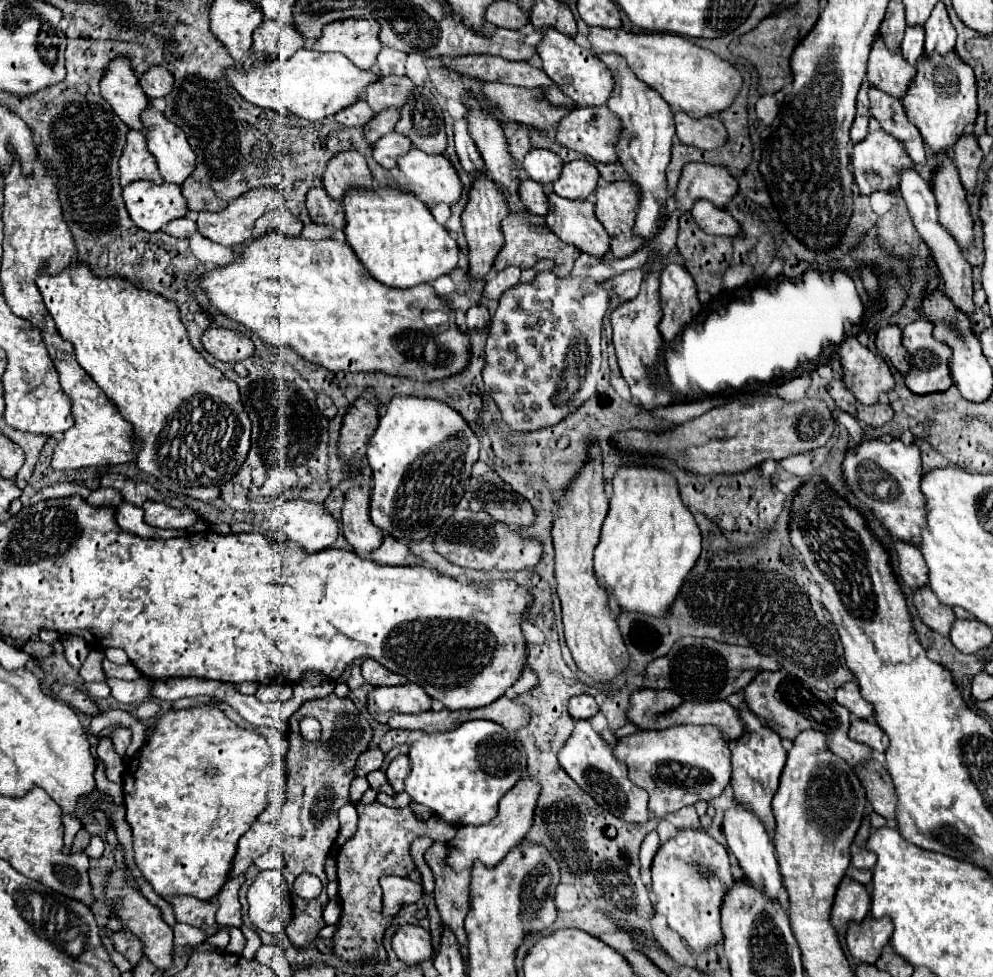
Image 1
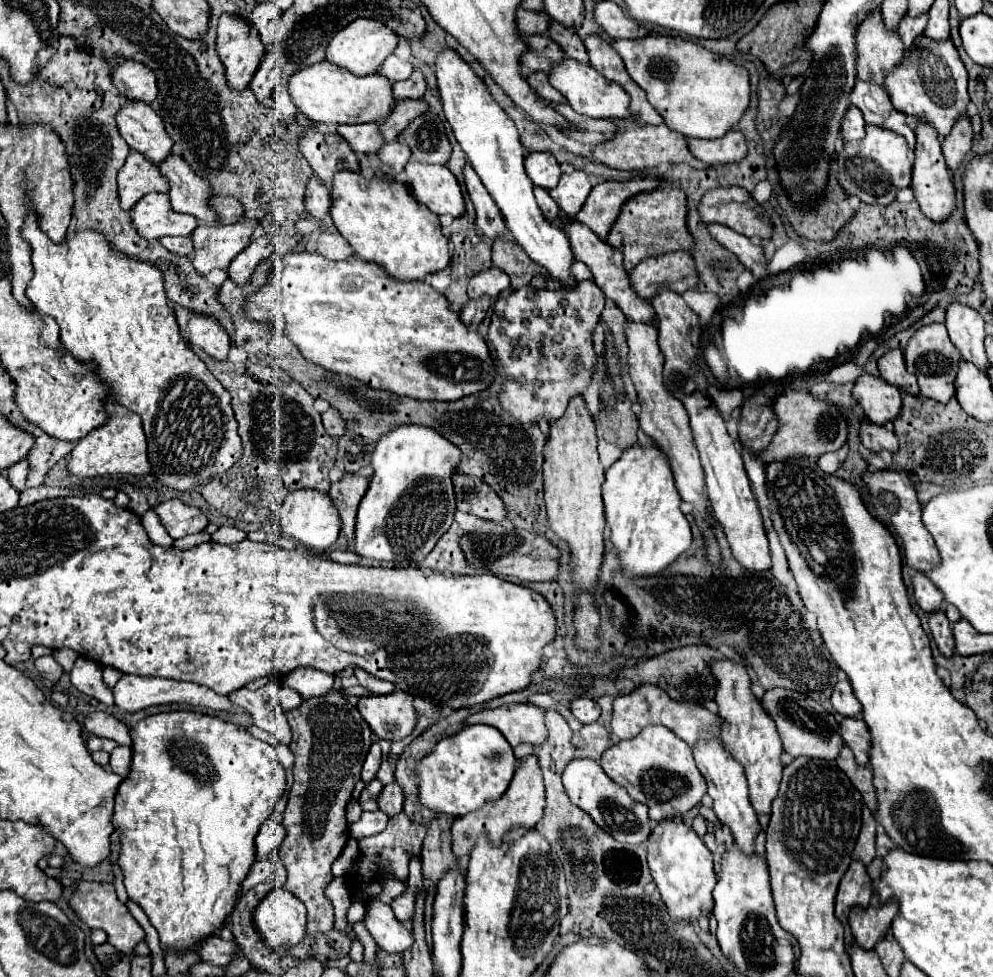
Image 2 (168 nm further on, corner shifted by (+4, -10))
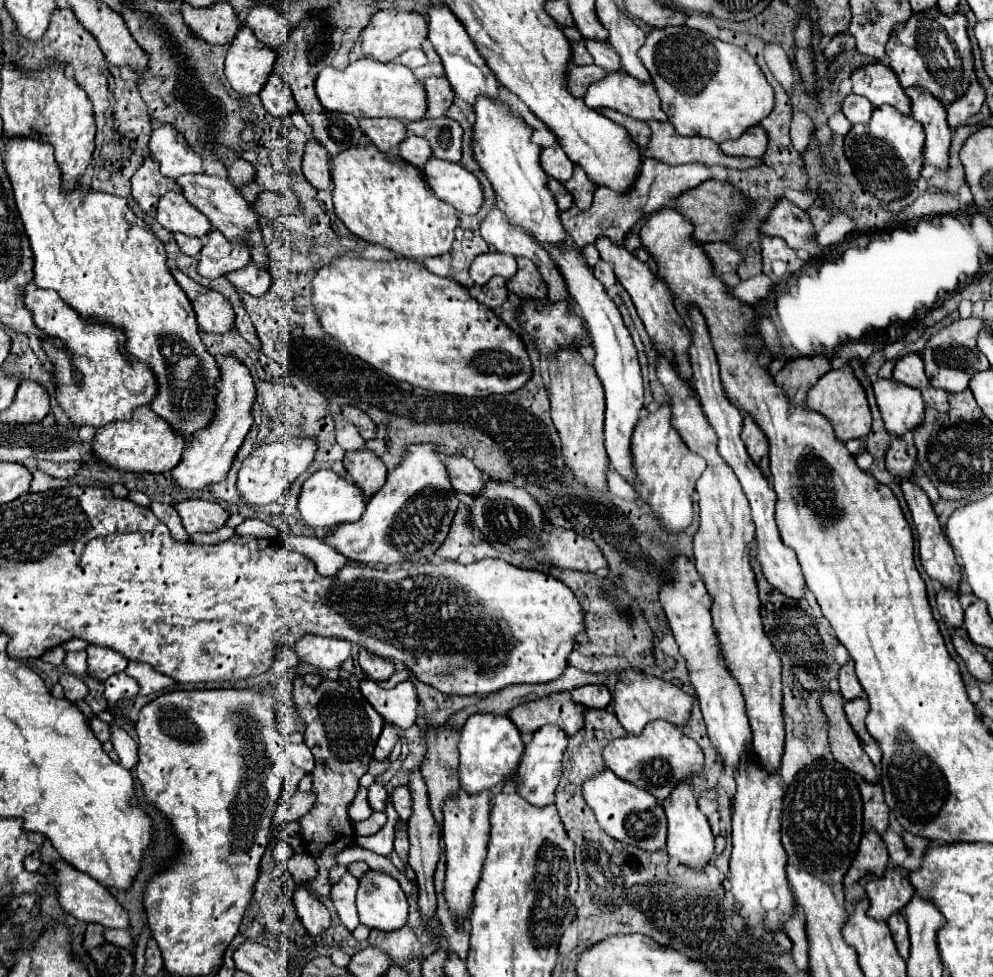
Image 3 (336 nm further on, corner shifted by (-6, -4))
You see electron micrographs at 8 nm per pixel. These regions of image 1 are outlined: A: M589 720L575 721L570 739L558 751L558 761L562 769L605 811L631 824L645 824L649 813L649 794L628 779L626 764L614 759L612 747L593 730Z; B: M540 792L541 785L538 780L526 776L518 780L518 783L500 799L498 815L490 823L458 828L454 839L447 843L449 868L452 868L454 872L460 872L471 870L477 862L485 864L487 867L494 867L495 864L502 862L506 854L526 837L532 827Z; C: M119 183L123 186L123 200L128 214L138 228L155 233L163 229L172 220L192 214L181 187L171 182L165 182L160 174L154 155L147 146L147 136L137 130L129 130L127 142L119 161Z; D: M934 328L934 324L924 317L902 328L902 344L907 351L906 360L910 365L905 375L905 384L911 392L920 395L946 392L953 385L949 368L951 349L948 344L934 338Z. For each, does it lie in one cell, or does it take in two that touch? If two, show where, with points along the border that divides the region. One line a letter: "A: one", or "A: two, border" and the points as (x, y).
A: one
B: one
C: two, border (164, 182), (155, 183), (139, 179), (127, 183), (123, 187)
D: one

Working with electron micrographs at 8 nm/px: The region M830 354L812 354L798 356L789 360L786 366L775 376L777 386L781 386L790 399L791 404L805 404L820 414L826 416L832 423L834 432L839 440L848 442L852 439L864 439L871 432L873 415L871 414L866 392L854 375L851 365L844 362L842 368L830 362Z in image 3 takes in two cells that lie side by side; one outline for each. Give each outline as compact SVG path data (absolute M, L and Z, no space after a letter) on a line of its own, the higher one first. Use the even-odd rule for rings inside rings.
M812 354L798 356L789 360L786 366L775 376L777 386L781 386L791 404L805 404L810 389L824 376L835 363L830 362L830 354Z
M844 362L843 365L842 368L838 368L838 365L834 366L814 384L808 394L805 407L826 416L828 421L832 423L836 436L842 442L846 443L852 439L864 441L867 434L871 432L873 415L860 380L854 375L849 363Z

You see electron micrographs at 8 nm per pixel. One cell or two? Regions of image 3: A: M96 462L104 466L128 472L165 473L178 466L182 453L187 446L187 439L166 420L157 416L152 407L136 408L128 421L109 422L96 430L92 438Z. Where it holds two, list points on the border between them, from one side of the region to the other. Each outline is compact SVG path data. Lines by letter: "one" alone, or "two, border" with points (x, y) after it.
A: one

